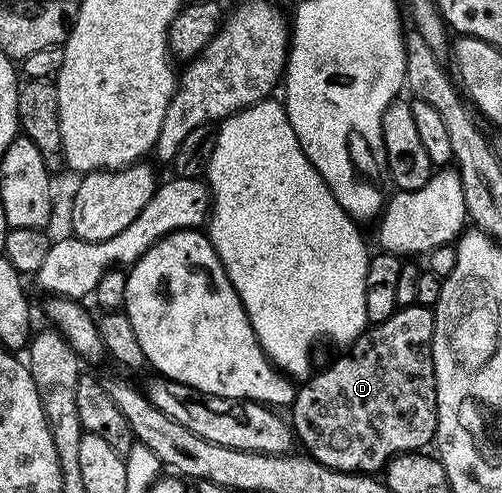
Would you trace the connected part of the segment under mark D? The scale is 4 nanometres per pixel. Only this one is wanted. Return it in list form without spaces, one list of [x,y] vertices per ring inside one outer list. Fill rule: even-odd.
[[[400,306],[389,316],[389,320],[374,323],[369,332],[365,332],[360,338],[350,343],[347,350],[336,362],[331,362],[323,371],[312,373],[295,391],[295,401],[289,407],[289,421],[291,429],[302,449],[313,460],[325,464],[325,468],[333,468],[350,474],[371,474],[379,472],[387,463],[399,454],[414,454],[430,447],[435,441],[435,429],[437,428],[437,396],[435,395],[435,369],[433,368],[433,356],[431,355],[431,341],[433,340],[433,324],[435,323],[435,311],[430,306]]]

